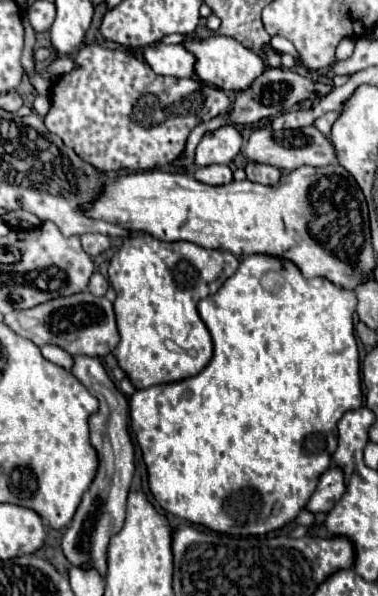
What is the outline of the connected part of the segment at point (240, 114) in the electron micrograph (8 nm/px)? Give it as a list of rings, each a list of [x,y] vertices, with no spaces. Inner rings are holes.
[[[267,68],[261,76],[257,76],[253,80],[253,84],[245,90],[239,90],[235,100],[231,102],[231,110],[227,114],[221,114],[221,116],[215,116],[213,120],[209,122],[201,122],[189,136],[187,140],[187,146],[185,146],[185,156],[177,160],[179,166],[191,166],[193,164],[193,152],[199,144],[199,140],[207,134],[207,132],[213,132],[221,126],[227,126],[227,124],[233,124],[233,126],[245,126],[245,124],[255,124],[263,118],[273,118],[273,116],[279,116],[283,112],[289,112],[295,104],[299,104],[301,100],[319,100],[323,96],[329,94],[329,86],[321,84],[321,82],[311,82],[309,78],[305,76],[299,76],[297,72],[293,70],[287,70],[287,68]]]

